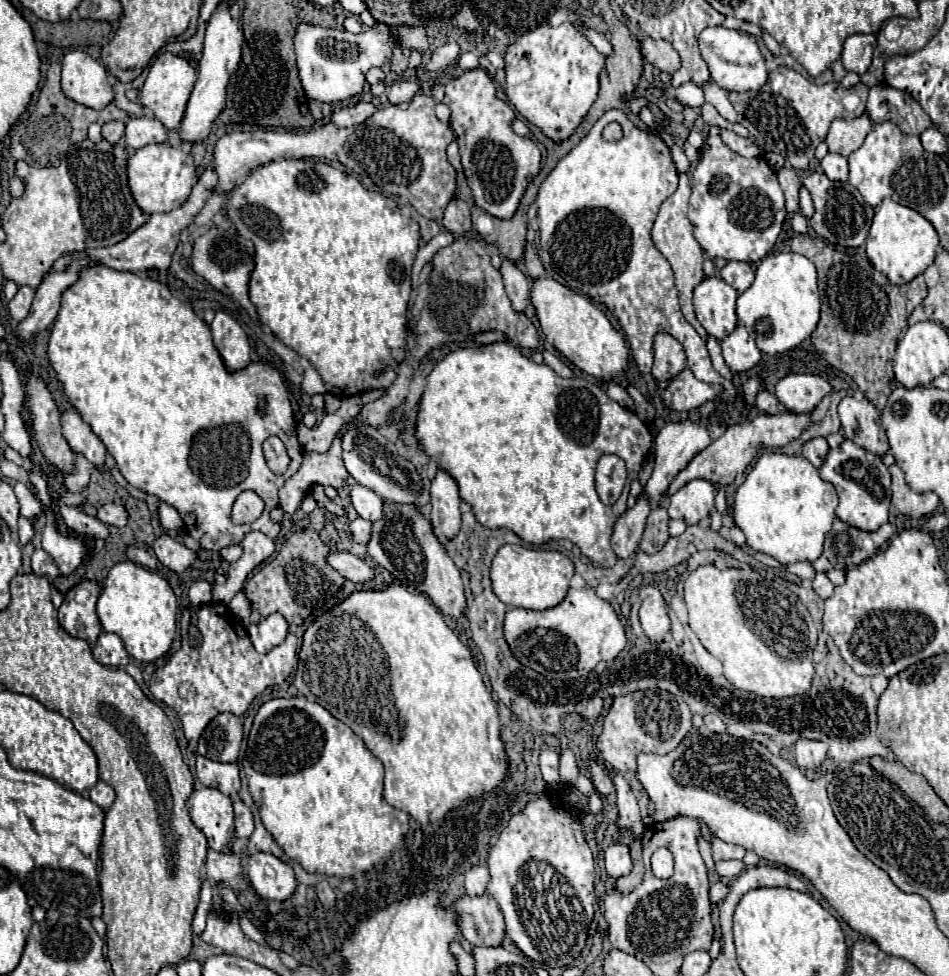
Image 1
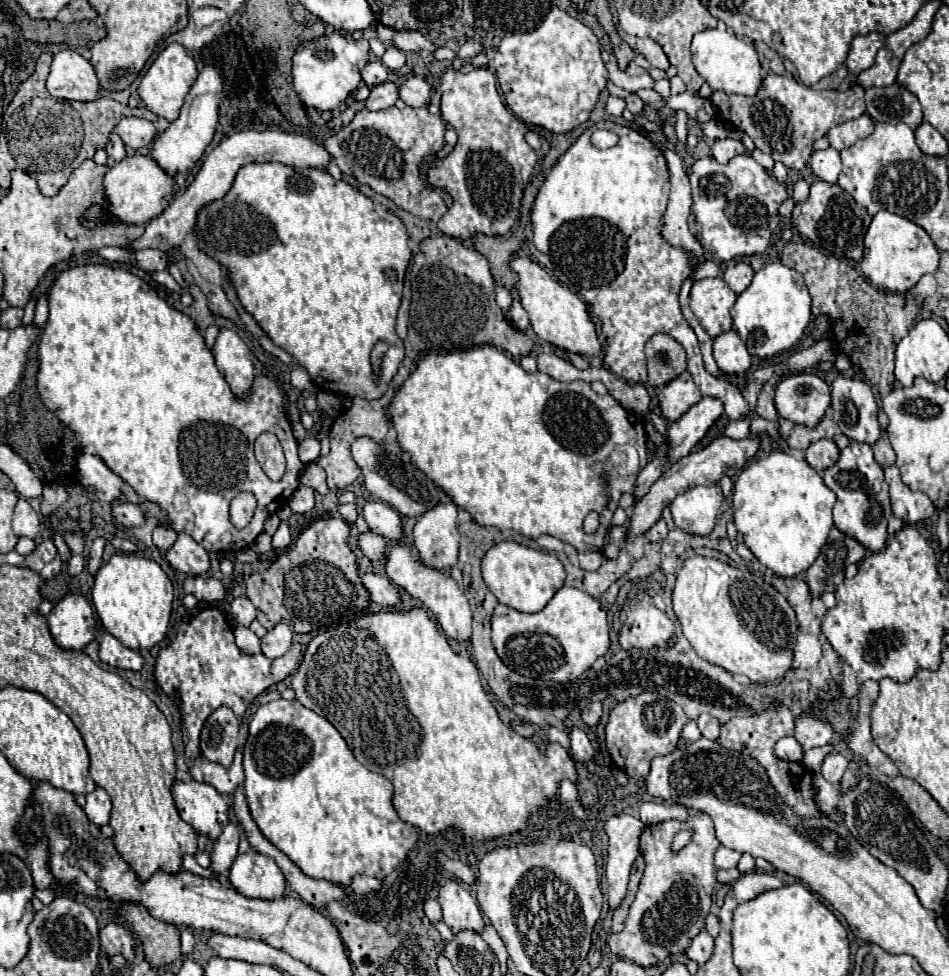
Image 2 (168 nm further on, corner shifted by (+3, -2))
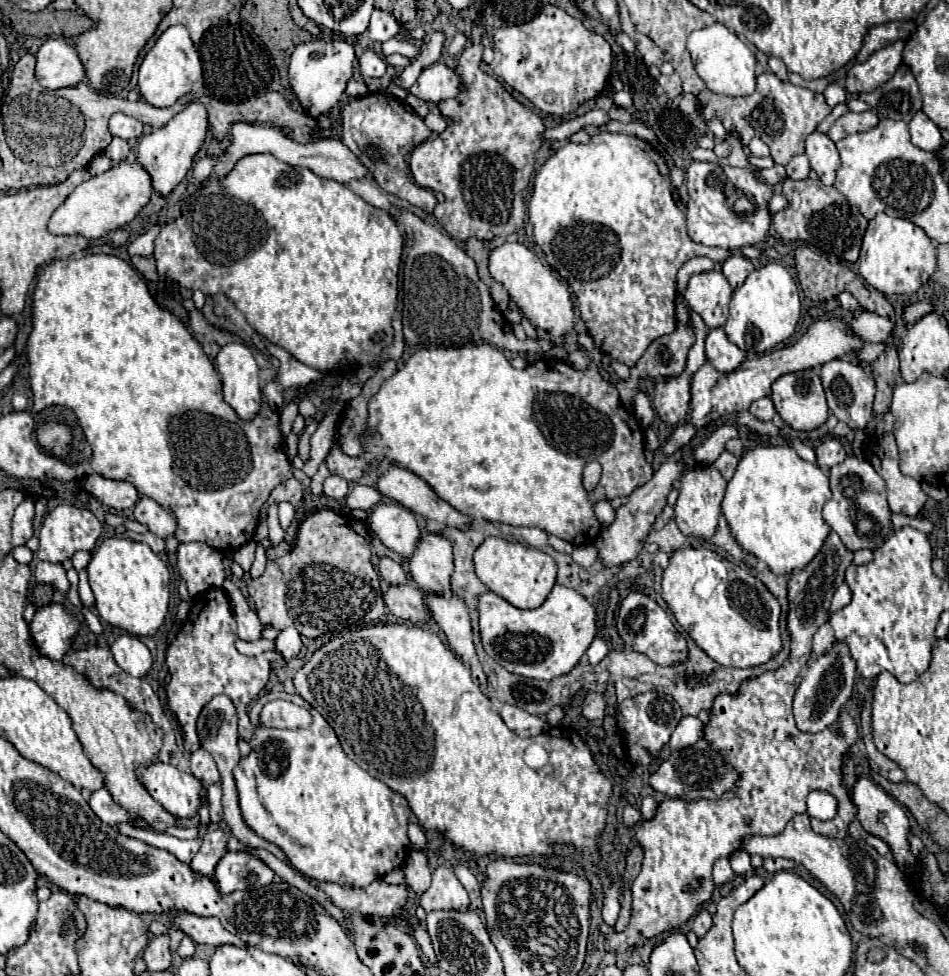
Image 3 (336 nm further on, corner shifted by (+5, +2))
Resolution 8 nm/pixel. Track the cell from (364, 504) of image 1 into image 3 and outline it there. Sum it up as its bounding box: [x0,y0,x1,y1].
[367,502,421,558]

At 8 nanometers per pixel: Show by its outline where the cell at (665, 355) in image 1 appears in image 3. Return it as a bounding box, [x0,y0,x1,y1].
[631,322,695,378]

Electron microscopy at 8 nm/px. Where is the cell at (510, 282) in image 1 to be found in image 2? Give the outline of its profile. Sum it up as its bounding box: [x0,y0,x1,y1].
[507,298,529,330]

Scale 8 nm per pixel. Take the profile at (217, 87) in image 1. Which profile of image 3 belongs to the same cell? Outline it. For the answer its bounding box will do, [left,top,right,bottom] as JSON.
[137,104,207,196]

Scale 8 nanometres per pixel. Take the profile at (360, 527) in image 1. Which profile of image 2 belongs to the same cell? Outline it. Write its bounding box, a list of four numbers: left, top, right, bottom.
[357,530,385,560]

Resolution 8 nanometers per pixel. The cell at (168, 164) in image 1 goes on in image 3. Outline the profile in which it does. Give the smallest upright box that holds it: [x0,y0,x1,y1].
[49,162,153,240]

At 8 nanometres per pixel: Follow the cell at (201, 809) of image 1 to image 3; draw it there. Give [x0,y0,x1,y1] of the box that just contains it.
[135,762,201,818]

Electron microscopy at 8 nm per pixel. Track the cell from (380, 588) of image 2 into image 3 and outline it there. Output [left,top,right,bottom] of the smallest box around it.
[385,584,431,624]

